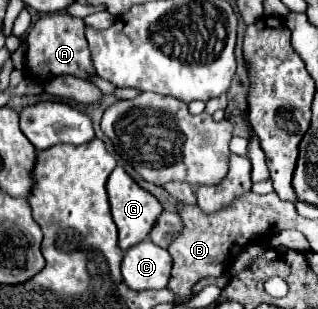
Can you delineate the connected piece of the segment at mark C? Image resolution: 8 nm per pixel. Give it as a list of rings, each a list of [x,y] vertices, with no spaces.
[[[145,239],[125,251],[121,273],[127,287],[135,291],[163,289],[171,275],[171,255],[167,249],[151,243],[151,239]]]

